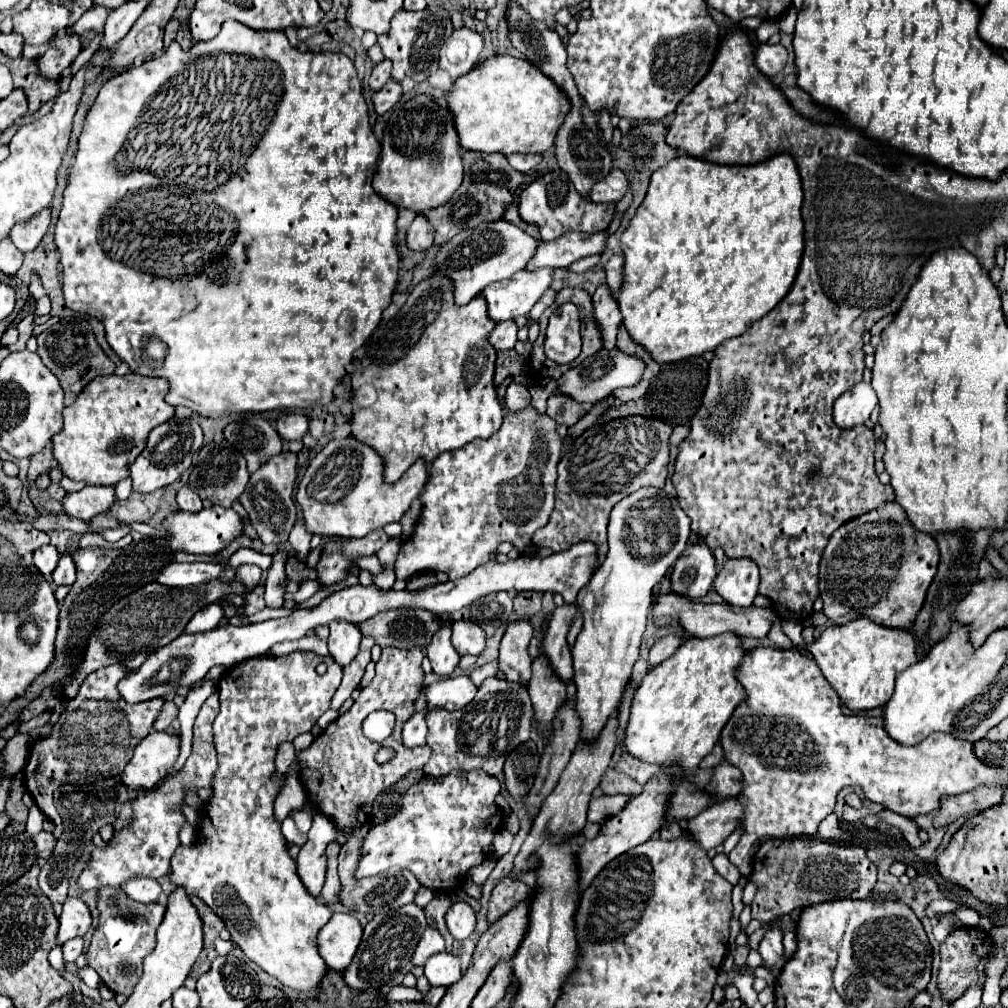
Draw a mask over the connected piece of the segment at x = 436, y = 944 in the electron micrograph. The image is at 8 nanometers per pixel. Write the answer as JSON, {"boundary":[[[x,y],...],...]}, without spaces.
{"boundary":[[[427,928],[415,954],[413,954],[413,964],[415,966],[423,966],[427,962],[427,958],[431,958],[433,954],[439,954],[445,950],[445,940],[439,934],[437,928]]]}

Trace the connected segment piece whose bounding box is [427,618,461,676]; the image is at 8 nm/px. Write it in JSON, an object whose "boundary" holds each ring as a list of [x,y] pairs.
{"boundary":[[[441,620],[441,630],[437,630],[433,642],[427,646],[427,658],[439,676],[449,676],[457,668],[461,656],[451,644],[451,620]]]}

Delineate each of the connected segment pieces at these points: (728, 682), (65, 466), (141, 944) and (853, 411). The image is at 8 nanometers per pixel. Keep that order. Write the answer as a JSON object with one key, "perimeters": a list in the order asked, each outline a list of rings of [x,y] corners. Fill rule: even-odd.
{"perimeters":[[[[725,632],[713,638],[685,638],[681,648],[665,662],[657,664],[647,672],[643,678],[633,704],[631,704],[631,718],[625,730],[625,746],[627,752],[645,760],[657,762],[663,766],[677,764],[681,766],[681,776],[687,776],[697,770],[699,762],[713,750],[719,740],[719,734],[725,722],[731,718],[733,708],[737,708],[745,700],[745,688],[737,682],[737,668],[745,656],[745,648],[741,638],[733,632]]],[[[125,374],[125,376],[101,376],[93,378],[89,386],[79,394],[77,402],[67,406],[63,410],[63,430],[53,436],[53,456],[61,466],[61,472],[69,476],[71,480],[83,480],[85,484],[97,484],[97,486],[113,486],[129,476],[129,466],[135,462],[135,458],[145,450],[145,442],[149,432],[171,420],[175,416],[175,408],[165,402],[165,394],[169,392],[169,384],[165,378],[147,378],[137,374]]],[[[103,888],[99,892],[99,910],[101,910],[101,918],[99,918],[99,926],[93,934],[89,952],[87,952],[87,962],[89,966],[101,976],[103,984],[115,992],[115,994],[125,994],[129,996],[135,988],[135,984],[139,982],[141,974],[143,974],[143,960],[147,954],[153,952],[155,946],[155,932],[163,920],[165,914],[165,906],[151,902],[151,904],[141,904],[141,902],[133,902],[127,894],[123,894],[121,890],[107,890]],[[109,896],[115,896],[119,900],[119,904],[115,908],[107,906]]],[[[859,382],[835,400],[835,410],[833,410],[835,424],[841,430],[851,430],[853,426],[865,424],[875,406],[877,406],[877,396],[873,388],[865,382]]]]}

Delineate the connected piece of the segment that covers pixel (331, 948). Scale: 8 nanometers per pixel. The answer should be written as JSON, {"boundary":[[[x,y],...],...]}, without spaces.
{"boundary":[[[333,914],[325,928],[319,932],[319,952],[325,964],[337,972],[353,960],[357,946],[361,944],[363,926],[353,914]]]}

